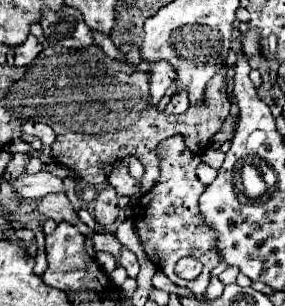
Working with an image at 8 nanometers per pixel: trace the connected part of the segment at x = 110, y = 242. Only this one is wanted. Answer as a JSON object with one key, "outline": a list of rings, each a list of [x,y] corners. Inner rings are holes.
{"outline":[[[96,232],[92,240],[94,240],[94,248],[96,248],[96,250],[112,252],[114,258],[118,260],[118,256],[120,256],[120,246],[122,246],[122,244],[116,240],[116,236],[112,236],[112,234],[104,234],[104,232]]]}

